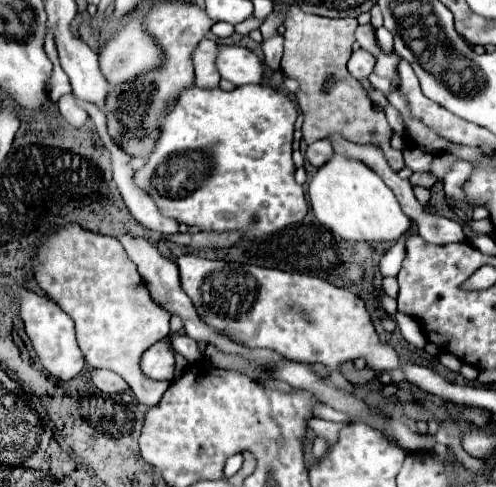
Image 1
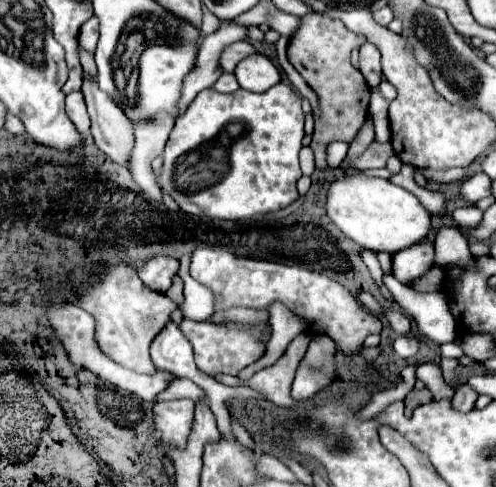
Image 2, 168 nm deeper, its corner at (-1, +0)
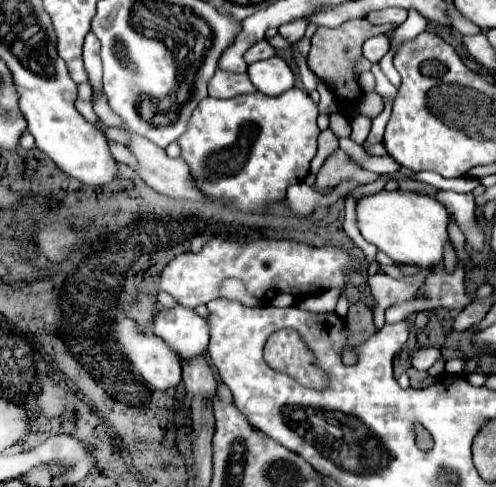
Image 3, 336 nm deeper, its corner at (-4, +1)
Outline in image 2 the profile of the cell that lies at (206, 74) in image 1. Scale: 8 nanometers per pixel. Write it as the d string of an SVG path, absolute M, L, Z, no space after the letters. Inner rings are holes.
M237 41L237 43L231 43L231 45L227 45L227 47L223 49L219 63L221 63L221 67L223 67L225 73L233 73L235 65L237 65L243 57L247 57L247 55L251 55L251 53L255 53L255 49L253 49L251 43L247 43L247 41Z

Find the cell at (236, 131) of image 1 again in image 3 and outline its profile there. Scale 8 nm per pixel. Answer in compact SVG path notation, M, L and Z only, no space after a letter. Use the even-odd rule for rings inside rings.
M292 88L280 96L266 96L262 92L240 94L228 100L212 100L208 96L194 110L178 144L182 146L182 158L190 164L194 182L202 194L232 202L242 212L262 212L268 202L282 200L290 184L302 182L308 176L310 162L318 150L320 128L316 118L318 106L312 102L308 92L298 88Z

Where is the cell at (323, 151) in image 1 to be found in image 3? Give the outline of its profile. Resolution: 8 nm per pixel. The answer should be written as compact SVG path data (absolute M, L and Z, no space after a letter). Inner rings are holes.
M366 116L354 118L352 120L352 140L362 144L368 138L368 134L370 134L370 126L372 126L370 118L366 118Z

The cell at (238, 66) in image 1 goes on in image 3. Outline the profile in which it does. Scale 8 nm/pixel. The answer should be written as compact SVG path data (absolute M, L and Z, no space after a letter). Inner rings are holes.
M278 56L250 64L248 74L250 74L252 84L262 94L268 94L268 96L278 96L278 94L294 88L294 82L296 82L296 76L290 70L290 66Z

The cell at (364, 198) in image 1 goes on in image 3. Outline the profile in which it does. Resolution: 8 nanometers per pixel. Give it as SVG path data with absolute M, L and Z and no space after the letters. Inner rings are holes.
M382 190L378 194L364 196L356 204L356 214L362 236L376 244L378 250L386 252L396 264L430 268L440 264L444 260L444 248L452 246L448 236L450 214L438 200L430 196L420 196L416 192L404 190Z

